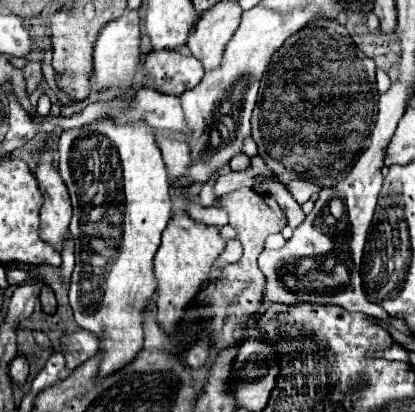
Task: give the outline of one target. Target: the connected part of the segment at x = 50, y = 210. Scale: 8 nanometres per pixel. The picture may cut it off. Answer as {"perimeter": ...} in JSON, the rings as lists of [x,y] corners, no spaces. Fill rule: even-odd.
{"perimeter":[[[47,143],[43,149],[45,151],[39,157],[37,171],[35,171],[41,193],[45,197],[45,205],[41,209],[41,237],[61,251],[63,237],[71,221],[71,201],[69,201],[67,187],[59,175],[59,169],[53,165],[53,157]]]}

